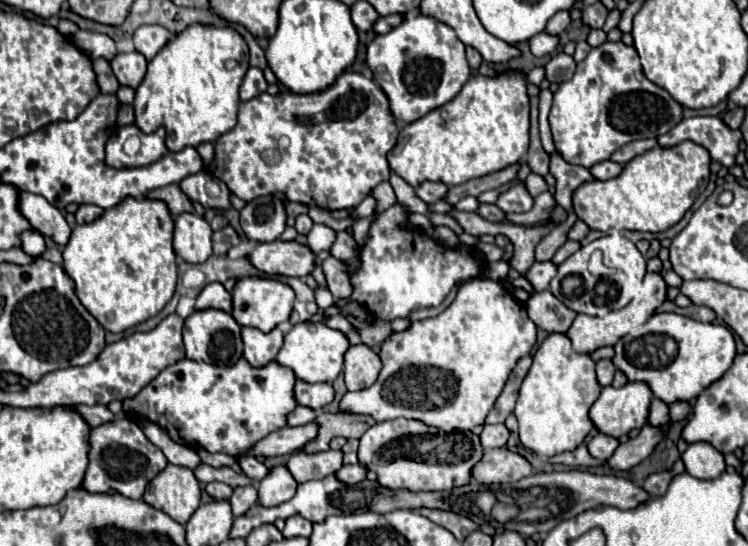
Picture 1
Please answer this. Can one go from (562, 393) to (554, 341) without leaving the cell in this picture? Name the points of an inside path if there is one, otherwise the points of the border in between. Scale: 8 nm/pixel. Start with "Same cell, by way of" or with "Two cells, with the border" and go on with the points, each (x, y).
Same cell, by way of (558, 386)

